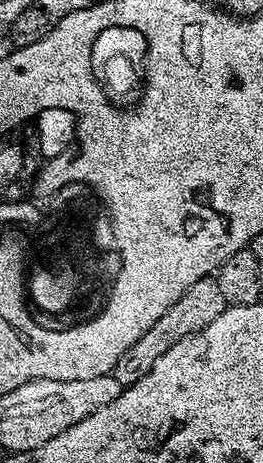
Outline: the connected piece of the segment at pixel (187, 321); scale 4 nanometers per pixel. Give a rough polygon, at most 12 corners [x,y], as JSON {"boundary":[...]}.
{"boundary":[[216,277],[195,280],[115,364],[135,384],[171,344],[225,311]]}

